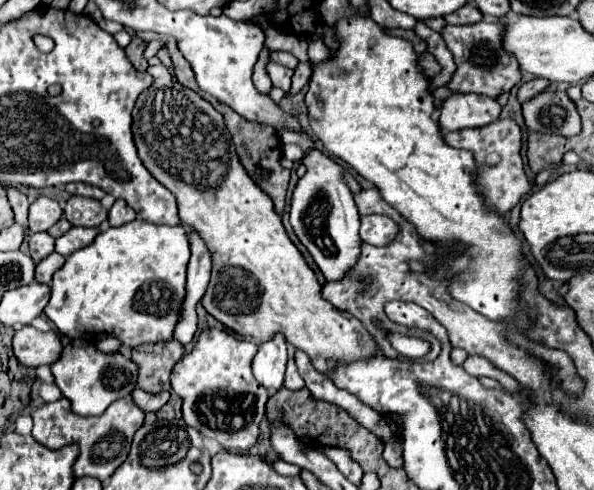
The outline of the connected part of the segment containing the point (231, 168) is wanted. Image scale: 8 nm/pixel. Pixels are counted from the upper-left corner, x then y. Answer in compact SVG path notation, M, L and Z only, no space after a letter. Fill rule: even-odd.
M157 64L149 66L147 70L153 76L153 86L141 92L133 106L131 132L143 166L177 198L181 222L199 232L201 240L211 252L213 268L211 282L205 296L201 298L203 308L235 334L253 338L255 342L265 342L273 334L281 332L289 344L311 356L313 366L321 374L327 374L335 364L379 354L377 344L361 326L361 322L353 316L347 316L339 308L333 308L333 304L321 296L321 286L315 272L307 266L301 252L289 240L281 224L281 216L273 210L271 198L257 188L257 184L241 166L223 116L197 92L181 86L171 78L169 72L157 72L157 68L165 66Z

